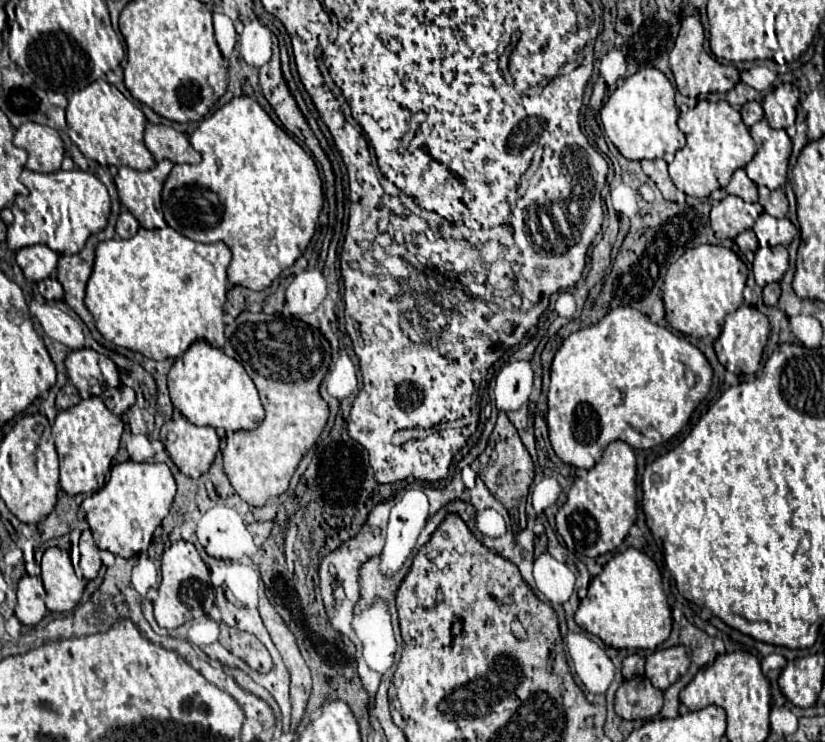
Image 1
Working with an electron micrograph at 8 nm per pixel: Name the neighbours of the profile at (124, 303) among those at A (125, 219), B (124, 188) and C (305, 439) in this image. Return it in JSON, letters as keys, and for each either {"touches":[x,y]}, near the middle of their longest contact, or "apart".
{"A":{"touches":[128,238]},"B":{"touches":[153,228]},"C":{"touches":[225,337]}}

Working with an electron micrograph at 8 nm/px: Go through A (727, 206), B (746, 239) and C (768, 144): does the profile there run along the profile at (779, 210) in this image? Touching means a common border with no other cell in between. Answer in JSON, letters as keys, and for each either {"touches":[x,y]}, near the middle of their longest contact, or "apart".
{"A":{"touches":[761,205]},"B":"apart","C":{"touches":[770,188]}}

